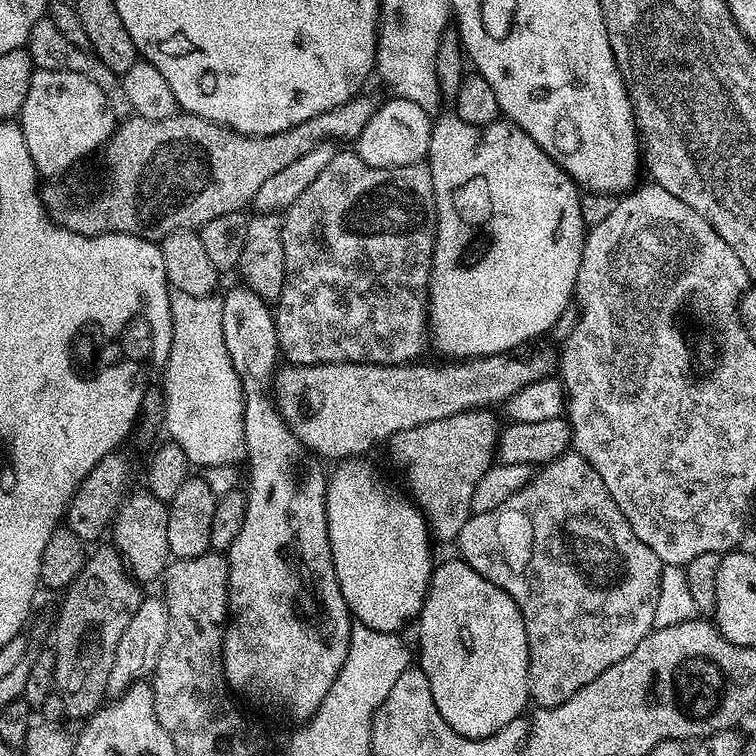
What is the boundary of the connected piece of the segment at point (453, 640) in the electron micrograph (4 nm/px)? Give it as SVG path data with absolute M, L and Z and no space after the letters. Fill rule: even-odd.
M463 558L455 559L448 560L445 564L437 563L434 574L428 583L428 598L425 600L418 617L418 625L420 624L420 660L418 660L418 666L423 672L426 672L426 680L430 682L430 694L436 696L434 706L438 706L438 714L442 714L442 718L446 718L448 725L458 734L462 734L466 738L481 740L487 736L492 736L498 730L502 730L502 726L506 726L506 722L514 722L514 718L524 716L526 712L524 707L529 707L528 639L526 638L526 626L522 622L520 607L516 605L514 598L510 598L510 594L506 594L506 590L494 586L494 582L482 578L482 574L478 574L478 570L471 568Z

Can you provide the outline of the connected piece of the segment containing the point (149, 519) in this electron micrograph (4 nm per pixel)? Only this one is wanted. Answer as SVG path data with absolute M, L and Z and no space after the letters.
M147 490L134 492L125 495L124 503L116 511L116 519L110 525L110 537L112 536L111 543L119 552L125 568L132 573L132 579L147 586L151 580L159 581L170 563L166 542L168 505Z

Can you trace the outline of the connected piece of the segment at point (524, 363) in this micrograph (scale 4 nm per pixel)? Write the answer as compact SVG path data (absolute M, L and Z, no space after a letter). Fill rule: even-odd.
M536 346L499 352L493 356L464 358L459 362L440 362L444 364L288 364L281 367L274 377L274 399L282 418L309 453L331 462L360 458L368 454L364 452L370 451L375 444L391 441L396 432L410 430L426 422L438 422L438 418L450 418L454 414L488 410L496 406L492 404L505 405L522 386L549 379L558 368L557 349L532 347Z

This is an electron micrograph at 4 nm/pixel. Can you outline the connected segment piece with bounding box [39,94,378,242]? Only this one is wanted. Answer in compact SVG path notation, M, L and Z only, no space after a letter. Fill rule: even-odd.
M357 94L342 106L326 110L306 122L298 122L298 126L290 126L290 130L282 130L269 136L247 136L227 128L225 124L215 124L212 120L189 112L180 112L161 120L133 114L117 123L111 138L95 157L96 168L81 167L49 179L45 183L48 185L39 189L40 201L55 224L83 236L121 232L141 236L143 240L159 242L174 230L198 230L206 222L210 222L210 218L218 218L218 214L247 209L247 204L249 207L255 201L259 188L273 174L278 174L278 170L286 170L290 162L302 158L302 154L314 150L314 146L341 142L340 140L355 141L356 137L362 134L362 130L366 130L366 122L370 122L378 107L377 101L374 102L364 95Z

